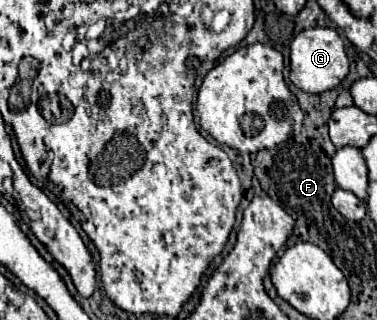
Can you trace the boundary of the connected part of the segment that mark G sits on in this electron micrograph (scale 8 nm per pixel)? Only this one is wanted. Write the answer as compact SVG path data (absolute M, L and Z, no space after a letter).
M313 27L301 31L291 43L291 81L295 87L307 93L323 93L335 89L349 73L349 59L343 49L343 41L335 29Z

